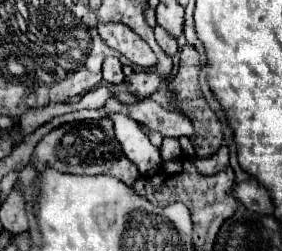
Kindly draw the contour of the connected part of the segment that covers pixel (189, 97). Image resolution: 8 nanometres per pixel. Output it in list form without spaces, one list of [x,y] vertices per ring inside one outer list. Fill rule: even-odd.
[[[184,45],[182,47],[182,57],[180,57],[180,69],[174,77],[174,81],[168,85],[168,91],[172,91],[172,97],[176,101],[176,105],[180,107],[180,111],[192,121],[194,129],[196,129],[196,135],[192,137],[192,143],[194,143],[194,149],[196,149],[196,155],[198,157],[208,157],[212,153],[218,151],[218,147],[222,145],[222,123],[220,119],[216,117],[216,113],[210,109],[210,105],[206,103],[204,99],[204,93],[200,89],[200,83],[198,83],[198,75],[200,75],[200,55],[196,51],[196,47],[192,45]],[[220,137],[220,141],[218,141]]]

